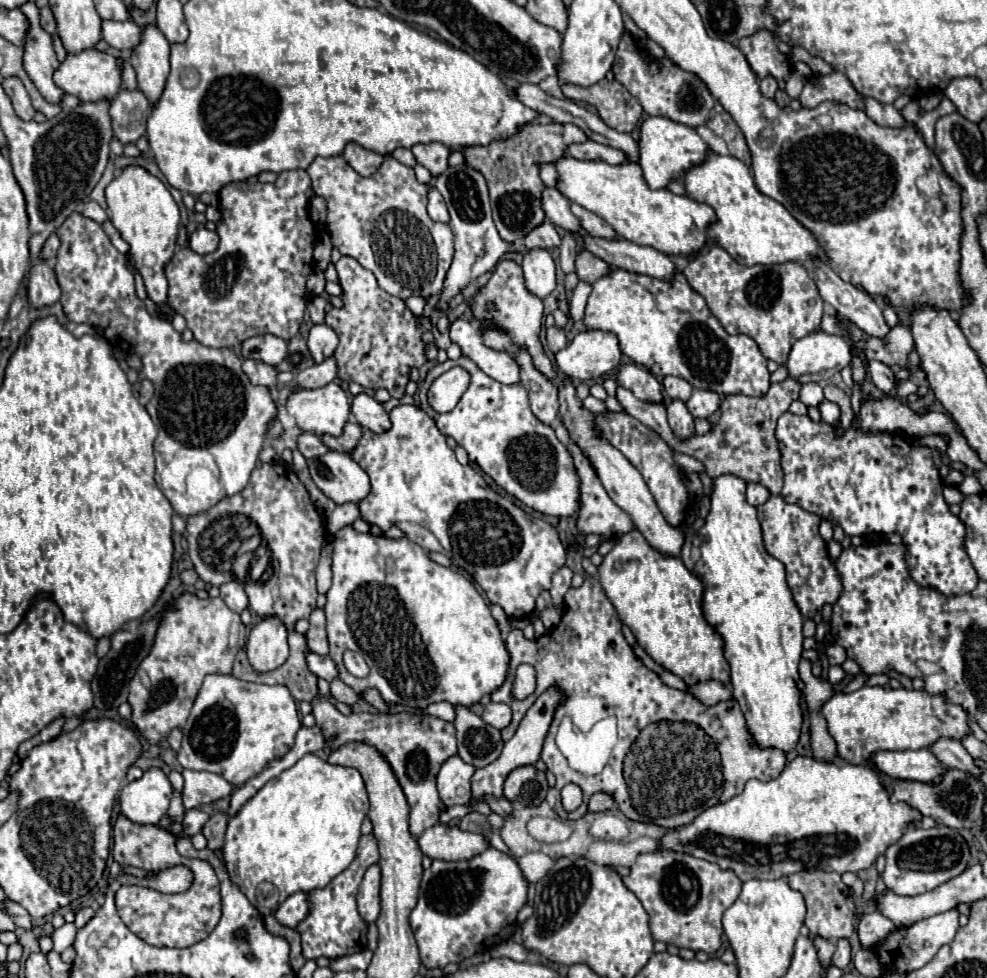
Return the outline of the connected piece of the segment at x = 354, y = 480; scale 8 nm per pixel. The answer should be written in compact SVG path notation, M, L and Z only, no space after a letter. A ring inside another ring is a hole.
M328 450L324 456L316 458L316 460L310 460L308 462L308 468L310 468L310 476L314 480L314 484L336 504L336 506L342 506L342 504L360 504L368 494L370 494L370 478L368 474L344 452L336 452L336 450Z

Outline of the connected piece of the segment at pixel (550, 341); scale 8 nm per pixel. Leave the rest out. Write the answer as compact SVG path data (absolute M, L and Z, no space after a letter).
M558 326L548 328L548 330L546 330L546 344L548 344L548 348L550 348L554 354L560 352L560 350L566 346L566 334L564 334L564 330L558 328Z

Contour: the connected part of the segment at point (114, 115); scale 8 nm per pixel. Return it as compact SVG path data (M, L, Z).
M138 88L118 92L116 100L112 100L110 104L112 130L116 138L124 144L136 142L140 136L146 134L148 116L150 116L150 102Z

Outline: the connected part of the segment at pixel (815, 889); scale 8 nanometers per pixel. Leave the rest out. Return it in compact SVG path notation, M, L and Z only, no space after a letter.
M812 870L812 872L798 872L798 874L790 874L788 876L788 884L798 890L804 900L806 900L806 926L810 930L810 934L814 936L822 936L828 940L840 940L840 938L850 938L856 930L854 920L856 920L856 904L854 904L854 896L850 892L850 888L842 882L842 876L838 872L820 872L820 870Z

